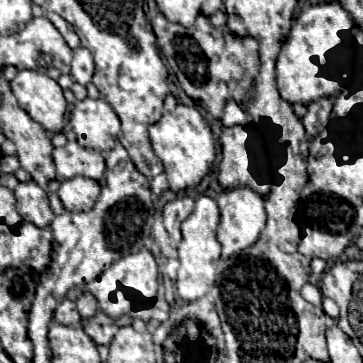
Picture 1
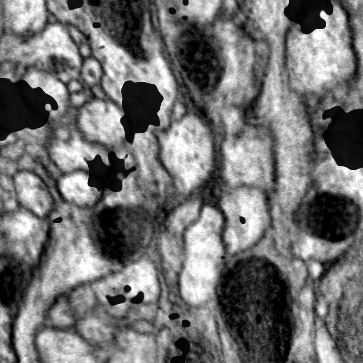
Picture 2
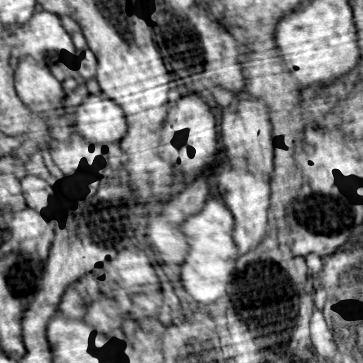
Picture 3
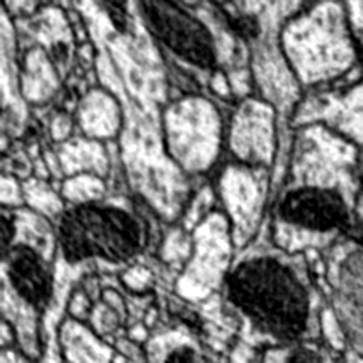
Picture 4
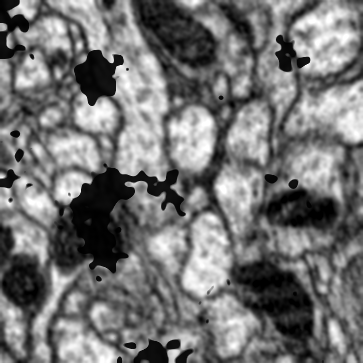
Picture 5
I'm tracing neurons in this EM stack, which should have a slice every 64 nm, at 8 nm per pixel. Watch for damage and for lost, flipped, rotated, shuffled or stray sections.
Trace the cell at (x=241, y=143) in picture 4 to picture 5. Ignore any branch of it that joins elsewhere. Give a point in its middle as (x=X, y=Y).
(x=247, y=136)

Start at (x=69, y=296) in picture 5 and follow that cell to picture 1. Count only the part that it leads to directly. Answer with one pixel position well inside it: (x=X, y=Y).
(x=66, y=313)

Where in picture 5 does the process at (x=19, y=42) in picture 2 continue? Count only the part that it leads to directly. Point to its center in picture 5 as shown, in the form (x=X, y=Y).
(x=55, y=39)

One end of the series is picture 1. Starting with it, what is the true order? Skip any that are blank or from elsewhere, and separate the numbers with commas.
1, 2, 3, 4, 5

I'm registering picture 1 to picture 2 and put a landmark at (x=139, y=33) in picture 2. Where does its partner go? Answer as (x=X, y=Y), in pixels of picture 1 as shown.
(x=131, y=21)

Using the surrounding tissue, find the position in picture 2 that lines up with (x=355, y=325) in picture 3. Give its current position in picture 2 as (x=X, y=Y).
(x=359, y=335)

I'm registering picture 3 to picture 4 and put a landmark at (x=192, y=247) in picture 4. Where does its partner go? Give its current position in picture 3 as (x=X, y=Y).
(x=190, y=240)

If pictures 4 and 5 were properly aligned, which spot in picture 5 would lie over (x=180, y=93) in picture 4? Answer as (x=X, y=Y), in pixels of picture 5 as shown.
(x=182, y=104)

